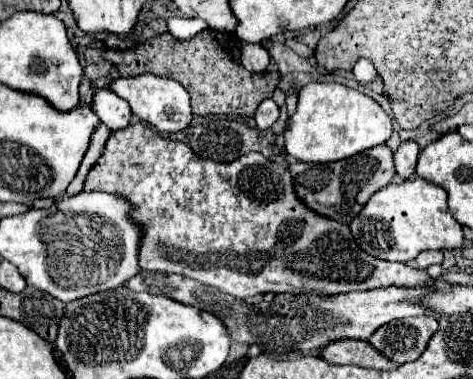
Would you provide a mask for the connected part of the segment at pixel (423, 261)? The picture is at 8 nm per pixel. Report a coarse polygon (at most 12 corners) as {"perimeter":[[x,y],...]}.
{"perimeter":[[423,251],[415,261],[421,269],[443,261],[443,251]]}

